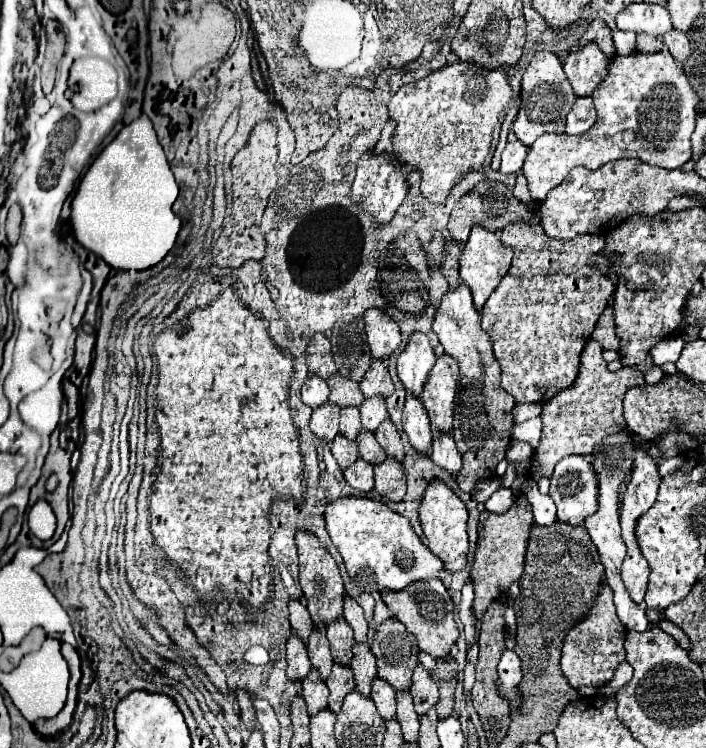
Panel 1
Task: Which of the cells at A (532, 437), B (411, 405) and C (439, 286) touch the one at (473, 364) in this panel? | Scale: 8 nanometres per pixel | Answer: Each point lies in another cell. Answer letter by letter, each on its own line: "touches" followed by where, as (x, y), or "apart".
A: touches (510, 431)
B: apart
C: touches (442, 297)

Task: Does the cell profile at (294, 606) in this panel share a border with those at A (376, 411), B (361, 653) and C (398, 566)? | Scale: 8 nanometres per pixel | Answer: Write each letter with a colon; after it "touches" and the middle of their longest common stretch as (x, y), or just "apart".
A: apart
B: apart
C: apart

